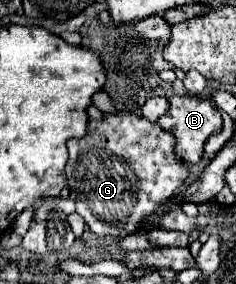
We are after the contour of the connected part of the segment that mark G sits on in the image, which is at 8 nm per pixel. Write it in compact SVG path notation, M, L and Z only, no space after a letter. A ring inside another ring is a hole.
M130 111L104 113L98 121L88 121L84 137L68 139L68 163L66 177L70 197L76 201L76 213L84 217L88 229L100 237L126 237L144 229L168 229L192 233L196 229L190 217L182 209L166 211L154 217L158 205L172 201L184 181L188 181L188 169L176 157L176 137L170 131L138 117ZM98 155L98 167L94 157Z

